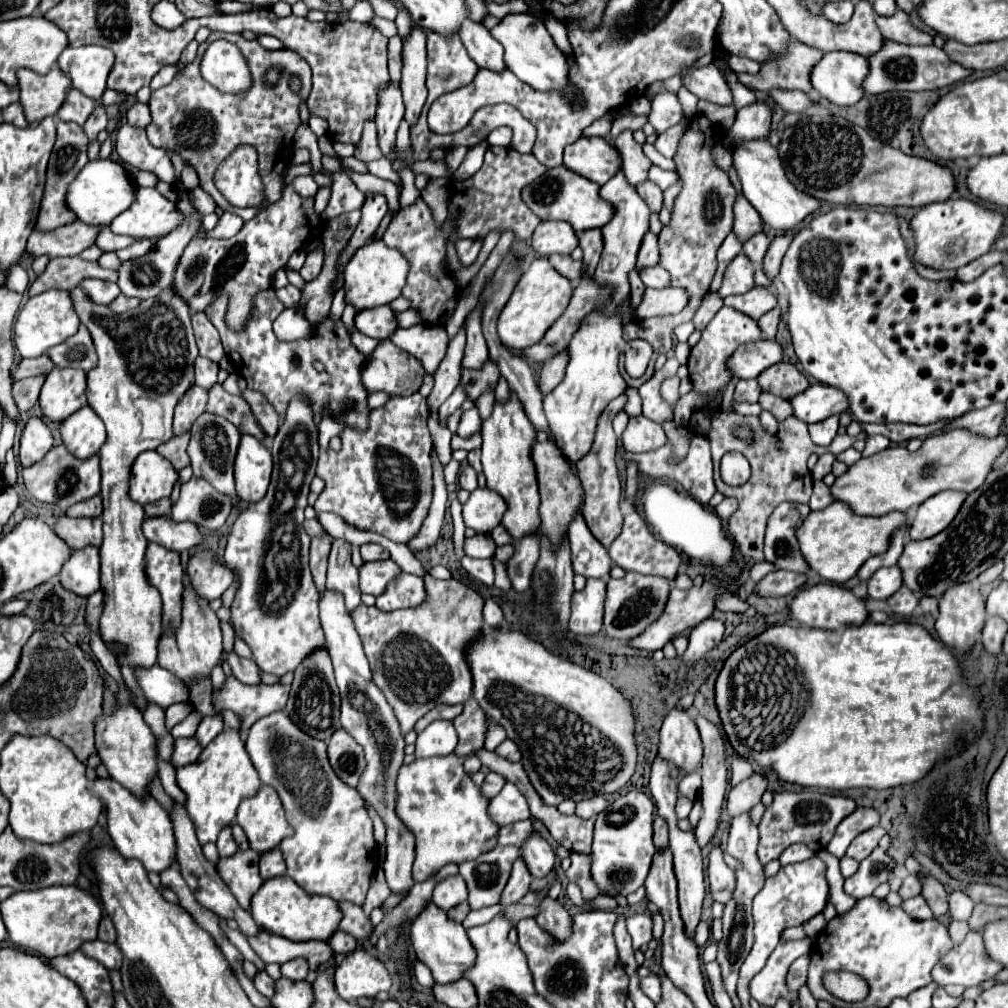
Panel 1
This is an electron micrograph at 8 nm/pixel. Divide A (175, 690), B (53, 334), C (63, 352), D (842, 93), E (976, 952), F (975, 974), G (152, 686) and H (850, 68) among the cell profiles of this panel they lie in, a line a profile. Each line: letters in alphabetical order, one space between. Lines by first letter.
A G
B
C
D H
E F

